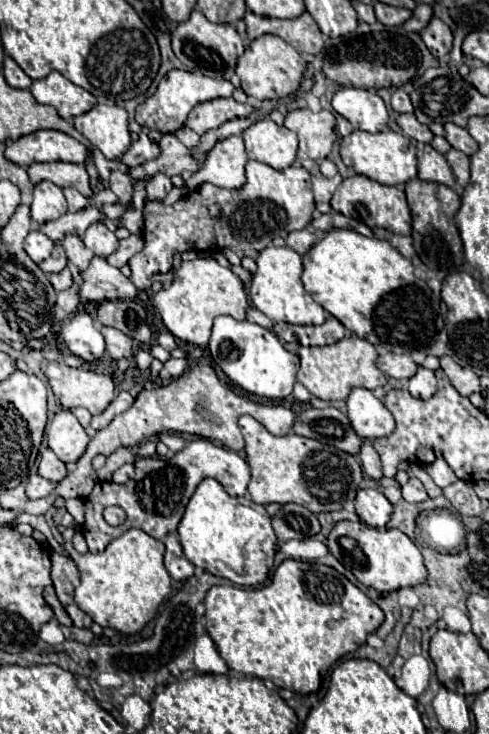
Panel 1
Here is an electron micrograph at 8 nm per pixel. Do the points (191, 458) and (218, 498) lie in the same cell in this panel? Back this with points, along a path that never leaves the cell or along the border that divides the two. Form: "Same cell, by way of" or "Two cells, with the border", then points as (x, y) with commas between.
Two cells, with the border (183, 517), (189, 498), (194, 494), (196, 487), (207, 478), (219, 481), (226, 490), (226, 493), (232, 497), (248, 497)

